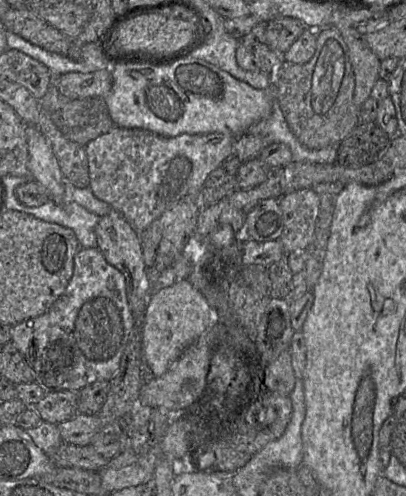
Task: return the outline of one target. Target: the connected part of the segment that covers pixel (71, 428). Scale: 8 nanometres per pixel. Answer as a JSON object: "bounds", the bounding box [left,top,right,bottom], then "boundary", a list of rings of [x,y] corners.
{"bounds":[57,413,102,446],"boundary":[[[78,413],[73,418],[57,424],[62,442],[85,446],[102,429],[97,414]]]}

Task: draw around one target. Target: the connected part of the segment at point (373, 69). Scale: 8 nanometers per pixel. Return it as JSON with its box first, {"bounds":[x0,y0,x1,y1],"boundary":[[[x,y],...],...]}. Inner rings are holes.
{"bounds":[343,37,380,107],"boundary":[[[343,37],[349,52],[349,60],[355,79],[353,102],[357,107],[370,97],[379,78],[380,59],[361,38]]]}

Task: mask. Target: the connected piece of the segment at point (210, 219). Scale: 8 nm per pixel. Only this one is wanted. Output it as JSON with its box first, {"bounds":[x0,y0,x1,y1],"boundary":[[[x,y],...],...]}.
{"bounds":[196,197,246,237],"boundary":[[[228,197],[213,205],[202,207],[196,224],[196,233],[201,237],[208,237],[220,225],[229,224],[235,233],[244,231],[246,214],[234,207]]]}

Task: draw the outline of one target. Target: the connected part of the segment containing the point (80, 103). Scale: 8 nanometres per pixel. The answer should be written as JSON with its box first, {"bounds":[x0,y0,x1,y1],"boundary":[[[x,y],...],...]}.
{"bounds":[40,83,114,147],"boundary":[[[54,83],[40,100],[40,106],[49,114],[54,125],[66,139],[83,147],[96,137],[109,132],[114,126],[103,97],[70,100],[58,91]]]}

